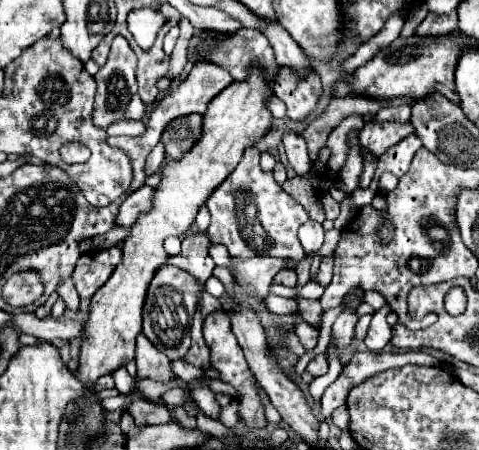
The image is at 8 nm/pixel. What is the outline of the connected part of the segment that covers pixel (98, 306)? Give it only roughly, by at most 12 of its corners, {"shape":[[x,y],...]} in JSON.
{"shape":[[253,68],[161,168],[151,208],[95,292],[77,380],[135,358],[167,236],[183,238],[245,148],[271,126]]}

